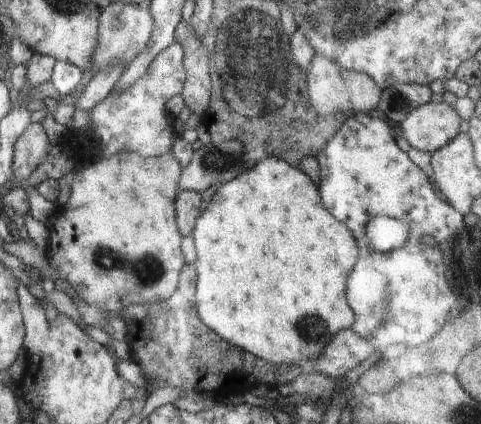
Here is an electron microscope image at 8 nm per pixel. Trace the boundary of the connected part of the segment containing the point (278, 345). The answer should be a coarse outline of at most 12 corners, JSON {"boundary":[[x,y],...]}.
{"boundary":[[269,156],[197,218],[198,318],[275,366],[352,329],[359,250]]}

